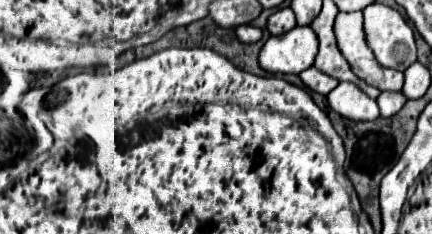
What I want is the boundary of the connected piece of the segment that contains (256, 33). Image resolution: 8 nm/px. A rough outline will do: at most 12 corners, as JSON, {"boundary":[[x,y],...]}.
{"boundary":[[250,24],[236,26],[236,38],[240,42],[258,42],[262,30]]}

